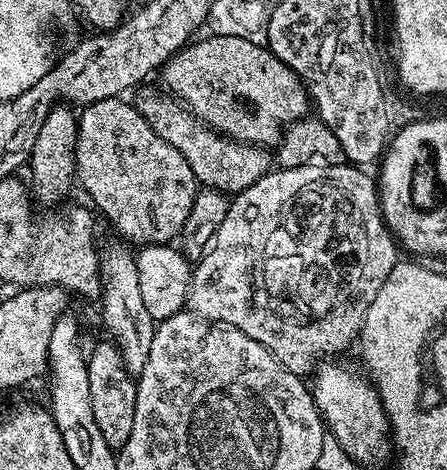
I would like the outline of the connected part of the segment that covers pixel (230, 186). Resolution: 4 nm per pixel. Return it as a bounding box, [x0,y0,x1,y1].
[136,88,272,194]

